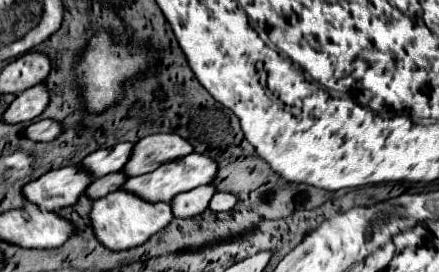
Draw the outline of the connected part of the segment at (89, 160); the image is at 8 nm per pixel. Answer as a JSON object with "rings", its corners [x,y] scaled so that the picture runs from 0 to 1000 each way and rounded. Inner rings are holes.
{"rings":[[[271,526],[271,533],[244,540],[244,548],[226,548],[207,570],[198,570],[185,592],[185,614],[203,621],[212,636],[212,651],[235,651],[244,636],[276,629],[289,607],[303,540],[308,540],[303,526]]]}

